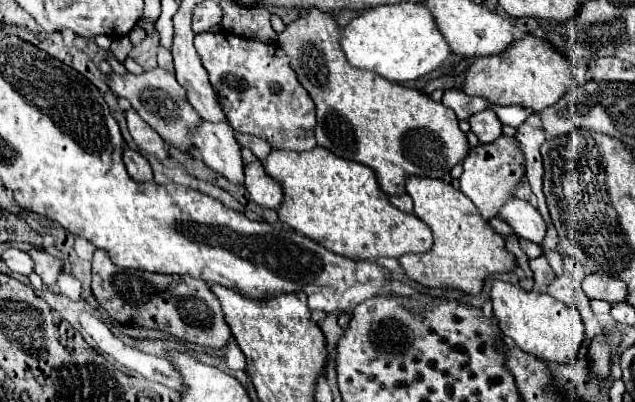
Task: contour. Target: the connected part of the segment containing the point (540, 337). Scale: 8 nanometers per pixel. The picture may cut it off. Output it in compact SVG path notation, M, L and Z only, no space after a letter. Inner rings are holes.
M492 281L490 301L500 331L510 337L516 347L544 361L572 363L576 359L576 353L584 339L584 325L574 307L556 301L548 293L524 291L506 281Z

